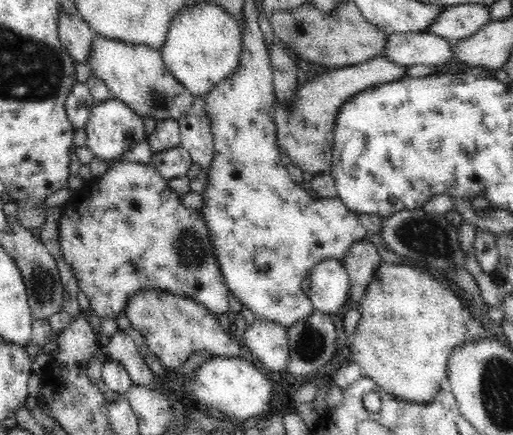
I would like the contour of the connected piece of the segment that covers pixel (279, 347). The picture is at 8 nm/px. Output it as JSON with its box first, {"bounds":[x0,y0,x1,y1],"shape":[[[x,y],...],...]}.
{"bounds":[244,318,289,372],"shape":[[[255,318],[244,331],[246,346],[256,356],[258,362],[268,368],[268,372],[287,370],[289,363],[289,338],[287,327],[269,319]]]}

